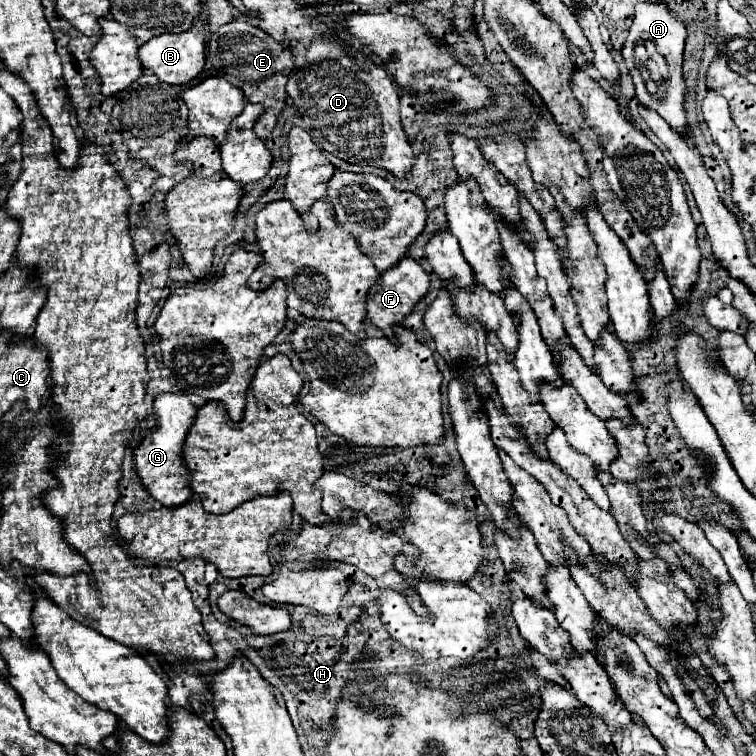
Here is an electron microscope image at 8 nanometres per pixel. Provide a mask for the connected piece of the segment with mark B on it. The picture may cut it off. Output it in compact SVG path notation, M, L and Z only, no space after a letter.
M194 22L192 28L186 32L154 36L152 40L144 42L138 48L138 60L144 70L156 74L166 84L176 84L176 86L186 84L204 70L204 56L206 56L206 36L204 34L206 34L206 28Z

